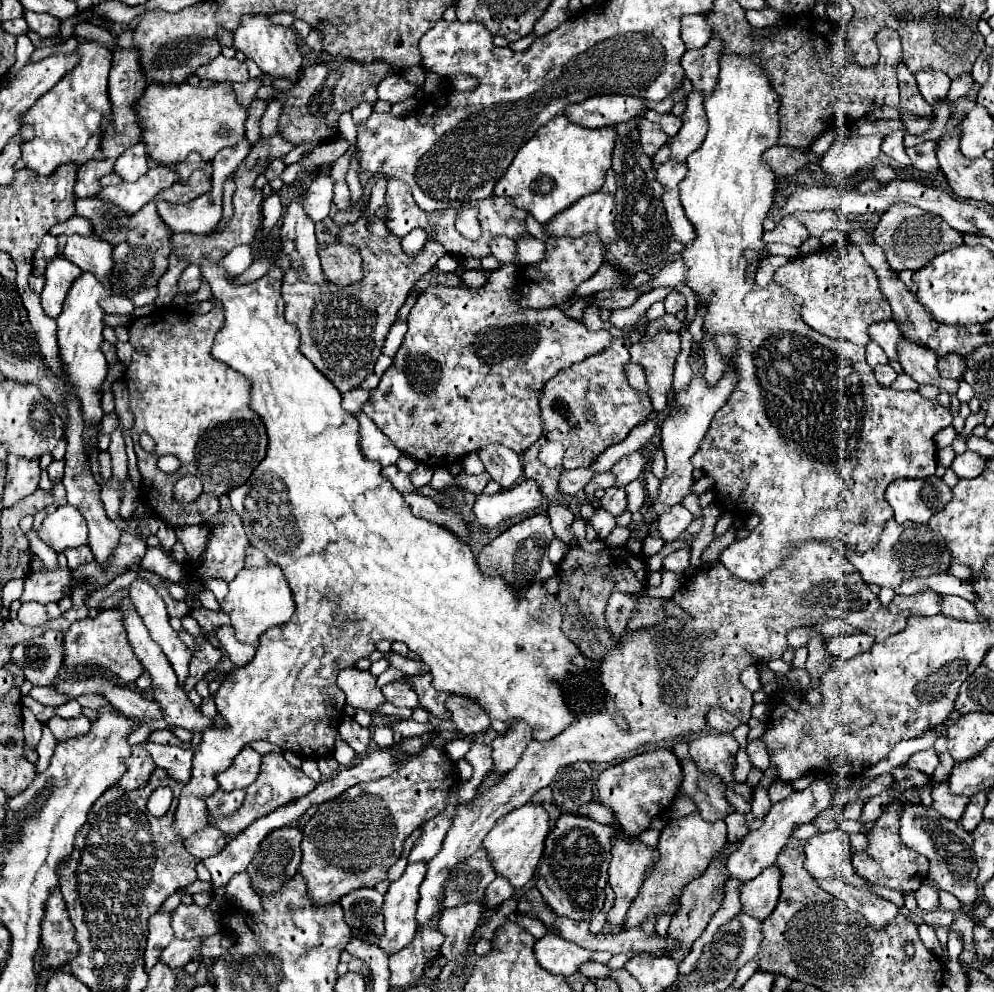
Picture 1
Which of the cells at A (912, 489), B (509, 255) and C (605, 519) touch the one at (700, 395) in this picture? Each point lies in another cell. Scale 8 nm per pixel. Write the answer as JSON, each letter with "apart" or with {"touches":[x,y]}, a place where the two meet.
{"A":"apart","B":"apart","C":"apart"}

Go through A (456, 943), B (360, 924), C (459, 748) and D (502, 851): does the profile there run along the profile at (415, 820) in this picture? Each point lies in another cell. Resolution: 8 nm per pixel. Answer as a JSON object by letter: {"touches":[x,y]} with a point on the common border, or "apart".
{"A":"apart","B":{"touches":[356,889]},"C":{"touches":[448,756]},"D":"apart"}

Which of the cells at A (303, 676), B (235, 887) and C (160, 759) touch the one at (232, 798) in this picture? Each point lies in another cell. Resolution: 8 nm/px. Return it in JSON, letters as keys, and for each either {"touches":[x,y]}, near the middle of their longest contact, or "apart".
{"A":{"touches":[206,799]},"B":"apart","C":"apart"}

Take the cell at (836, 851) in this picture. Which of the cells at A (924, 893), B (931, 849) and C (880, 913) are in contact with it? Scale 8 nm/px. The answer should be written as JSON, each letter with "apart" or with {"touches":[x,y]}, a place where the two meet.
{"A":"apart","B":"apart","C":{"touches":[845,882]}}

